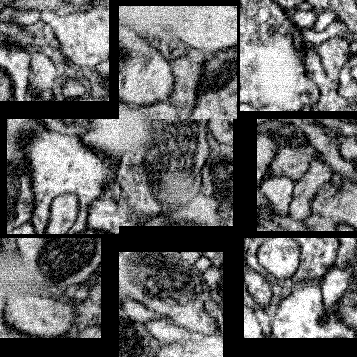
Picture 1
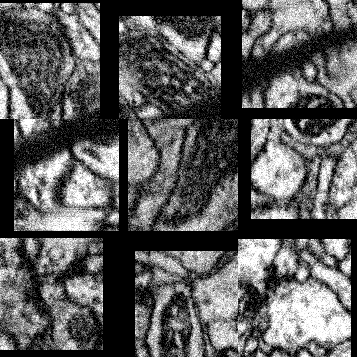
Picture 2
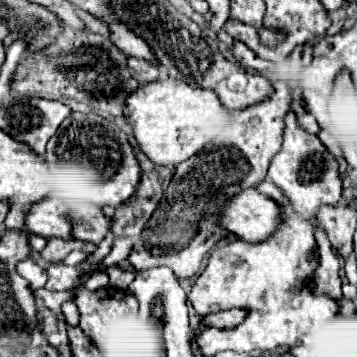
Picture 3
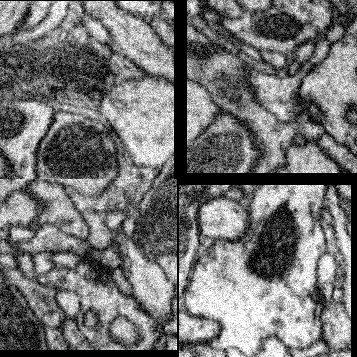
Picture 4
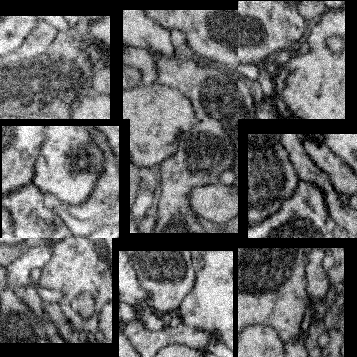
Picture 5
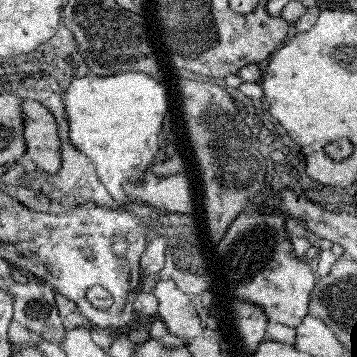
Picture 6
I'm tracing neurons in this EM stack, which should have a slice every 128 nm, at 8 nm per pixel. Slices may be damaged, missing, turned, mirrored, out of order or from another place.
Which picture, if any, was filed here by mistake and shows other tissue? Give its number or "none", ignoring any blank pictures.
none

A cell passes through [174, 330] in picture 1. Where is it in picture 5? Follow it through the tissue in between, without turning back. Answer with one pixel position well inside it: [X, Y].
[105, 81]

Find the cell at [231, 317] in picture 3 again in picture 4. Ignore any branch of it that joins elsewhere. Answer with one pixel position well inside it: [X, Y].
[183, 327]

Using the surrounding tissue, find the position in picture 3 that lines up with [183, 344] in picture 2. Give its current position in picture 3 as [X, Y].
[172, 343]

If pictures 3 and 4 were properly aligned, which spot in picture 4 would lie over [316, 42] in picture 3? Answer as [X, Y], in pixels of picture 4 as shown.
[324, 36]

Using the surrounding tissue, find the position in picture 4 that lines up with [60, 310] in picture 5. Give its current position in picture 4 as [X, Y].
[65, 318]

